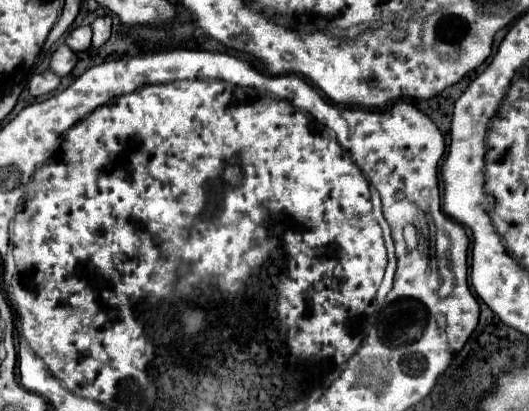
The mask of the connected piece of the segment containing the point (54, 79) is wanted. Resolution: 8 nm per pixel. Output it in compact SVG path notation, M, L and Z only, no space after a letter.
M44 71L44 73L38 73L38 75L32 75L30 83L28 83L28 89L30 89L30 95L34 97L40 97L40 95L48 95L52 91L56 91L60 85L60 77L54 73L54 71Z

